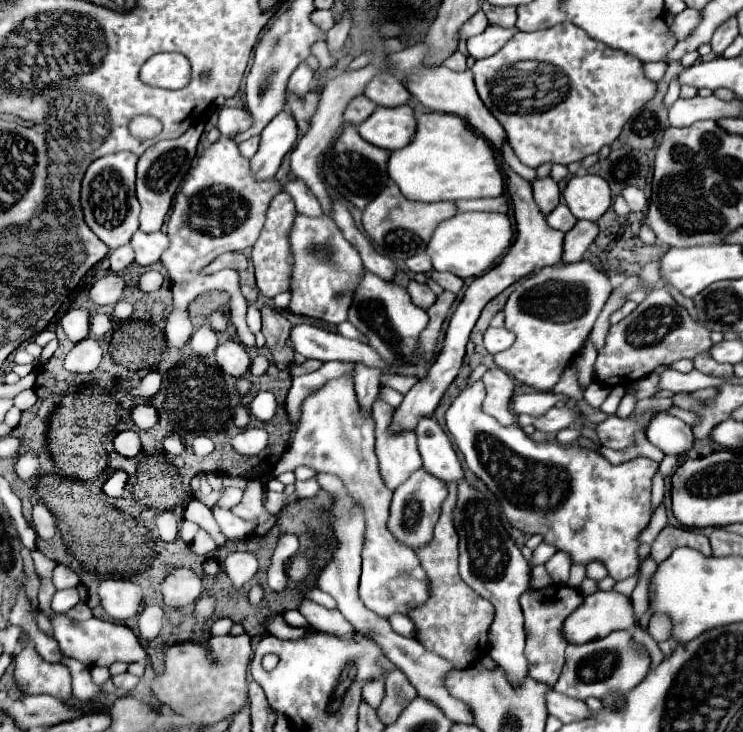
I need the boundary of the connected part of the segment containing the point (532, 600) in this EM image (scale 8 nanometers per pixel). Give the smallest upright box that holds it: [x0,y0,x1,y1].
[520,585,584,687]

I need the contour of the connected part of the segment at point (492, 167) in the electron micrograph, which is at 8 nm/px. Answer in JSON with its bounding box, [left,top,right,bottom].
[388,113,504,201]

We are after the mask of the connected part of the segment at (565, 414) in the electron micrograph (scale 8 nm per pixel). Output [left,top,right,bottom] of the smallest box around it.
[518,407,580,433]

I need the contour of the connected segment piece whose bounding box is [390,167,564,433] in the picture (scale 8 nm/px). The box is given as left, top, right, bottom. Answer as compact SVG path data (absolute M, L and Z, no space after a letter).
M504 167L506 171L506 177L508 177L508 193L512 197L512 205L514 205L514 217L516 217L516 241L514 245L510 247L510 251L502 257L502 261L490 269L488 273L476 277L470 287L466 289L464 293L464 299L460 301L460 305L456 307L452 319L450 319L450 325L448 325L448 331L446 331L446 339L444 339L444 347L442 351L438 353L436 361L430 365L428 369L428 377L424 381L418 381L406 395L404 395L404 401L400 403L400 407L394 411L394 417L392 417L392 425L390 425L390 431L392 433L402 433L402 431L410 431L410 429L416 429L418 421L422 417L428 417L434 413L440 397L444 395L446 387L454 381L454 377L458 375L460 367L462 367L462 361L464 361L464 355L466 355L466 343L468 343L468 337L470 337L470 331L474 329L478 317L480 317L480 311L484 309L484 305L494 299L498 293L502 293L506 287L510 287L514 281L542 269L542 267L548 267L548 265L556 265L562 261L562 243L564 243L564 233L562 231L556 231L552 229L548 223L546 223L546 215L538 209L534 197L532 197L532 187L528 181L524 181L520 175L516 175L510 167Z

